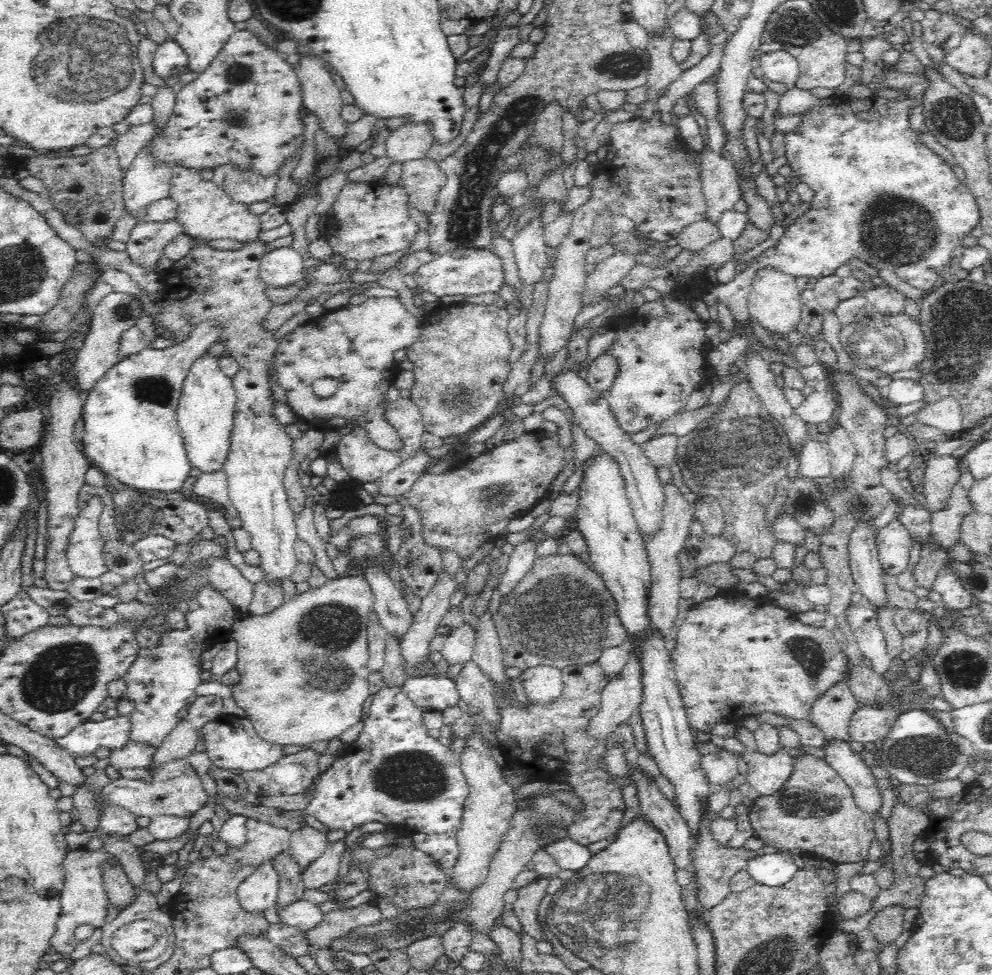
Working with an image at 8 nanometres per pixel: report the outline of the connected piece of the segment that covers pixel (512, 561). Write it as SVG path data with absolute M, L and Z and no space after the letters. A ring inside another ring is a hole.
M528 536L528 540L514 546L498 590L501 598L512 594L518 588L518 584L526 572L532 568L534 560L537 559L536 546L538 544L540 542L537 542L532 536Z

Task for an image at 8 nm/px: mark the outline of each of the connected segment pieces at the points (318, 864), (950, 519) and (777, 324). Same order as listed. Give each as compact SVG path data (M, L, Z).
M346 838L327 842L322 856L303 871L303 883L306 889L319 889L320 886L330 883L338 876L340 859L345 854L344 846L346 846Z
M959 461L958 470L959 477L952 487L946 508L943 511L931 513L929 539L932 539L934 543L940 543L946 550L959 540L960 524L971 512L968 490L976 482L964 461Z
M762 268L754 276L751 294L748 296L748 310L753 320L771 333L785 335L795 330L801 317L800 290L792 276L784 275L772 268Z

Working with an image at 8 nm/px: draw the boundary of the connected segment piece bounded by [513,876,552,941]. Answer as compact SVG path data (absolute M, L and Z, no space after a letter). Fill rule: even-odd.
M537 877L532 884L518 890L517 899L513 902L514 913L526 933L536 938L537 941L544 938L542 928L538 923L538 904L546 896L546 888L552 882L552 877Z

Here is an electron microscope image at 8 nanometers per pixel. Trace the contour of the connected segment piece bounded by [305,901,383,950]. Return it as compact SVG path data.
M372 901L342 910L336 908L323 913L322 922L305 932L309 943L320 950L328 950L332 940L343 939L356 928L374 926L382 922L382 913Z

